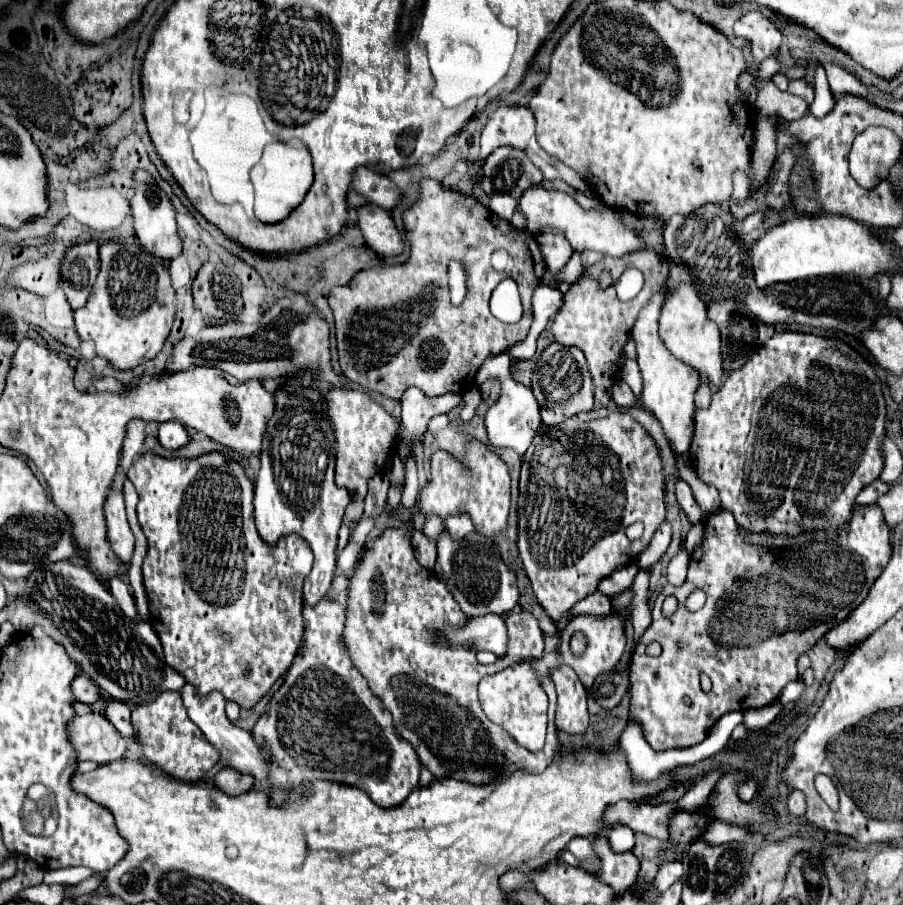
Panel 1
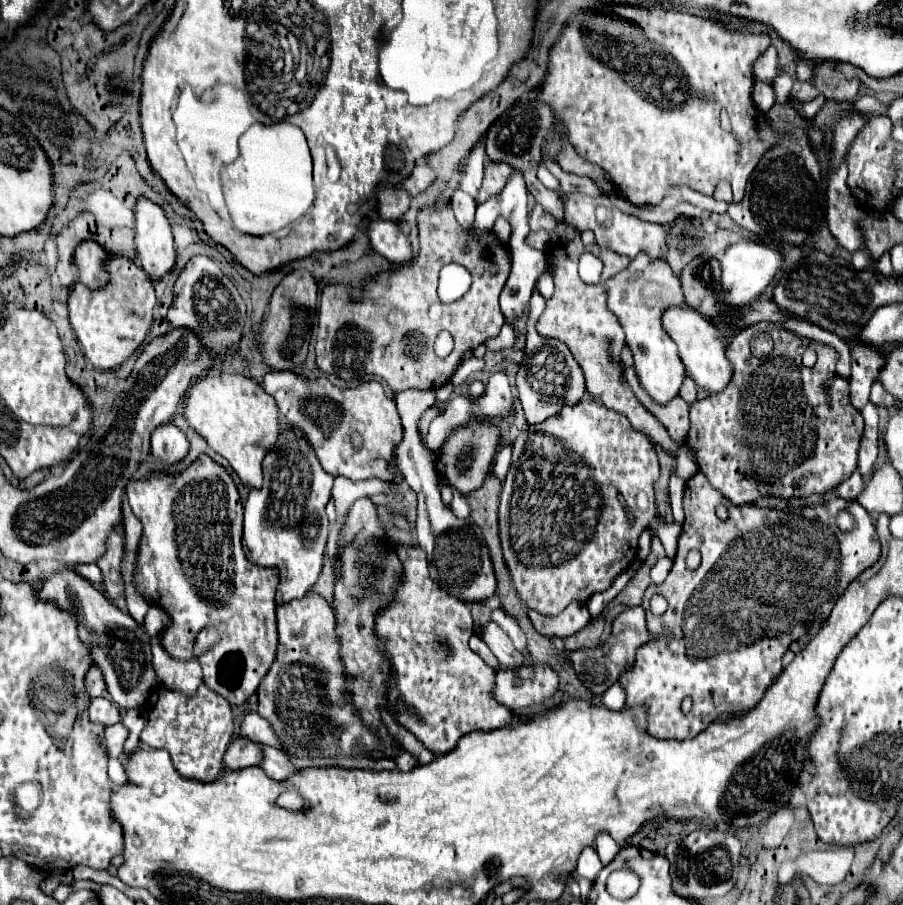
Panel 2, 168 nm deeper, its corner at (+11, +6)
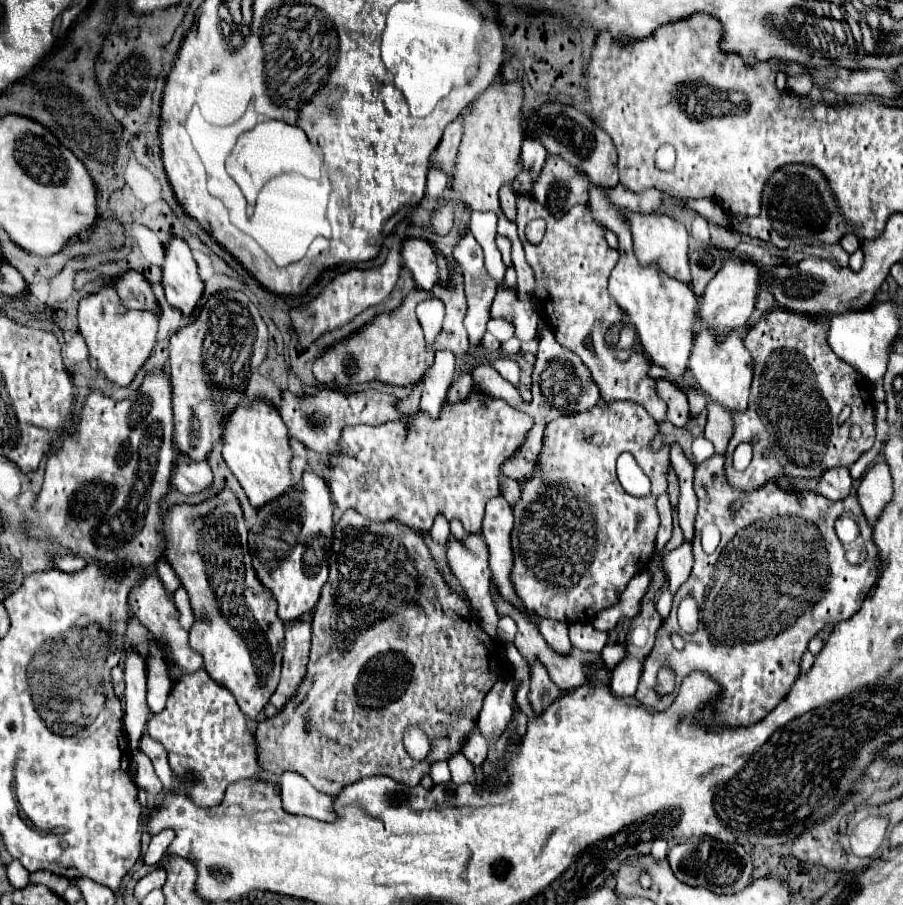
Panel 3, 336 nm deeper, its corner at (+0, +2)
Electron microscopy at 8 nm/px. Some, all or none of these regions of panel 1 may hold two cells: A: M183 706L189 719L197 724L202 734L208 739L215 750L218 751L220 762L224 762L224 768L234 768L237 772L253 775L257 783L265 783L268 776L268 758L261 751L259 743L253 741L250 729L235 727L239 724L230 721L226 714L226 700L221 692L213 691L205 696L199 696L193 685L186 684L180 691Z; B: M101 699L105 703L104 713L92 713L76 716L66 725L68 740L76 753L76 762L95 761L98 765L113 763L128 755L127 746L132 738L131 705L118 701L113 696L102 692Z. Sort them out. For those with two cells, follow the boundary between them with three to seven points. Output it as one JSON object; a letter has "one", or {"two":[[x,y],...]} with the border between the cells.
{"A":"one","B":{"two":[[102,713],[112,726],[128,739]]}}

